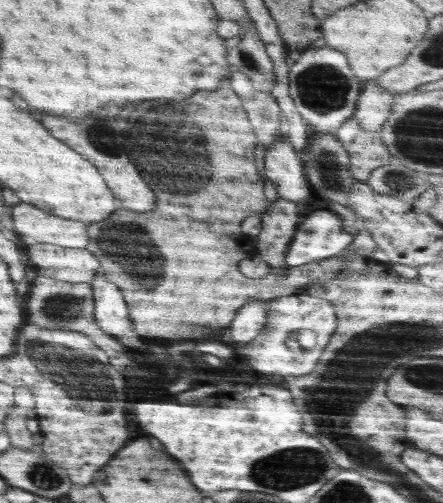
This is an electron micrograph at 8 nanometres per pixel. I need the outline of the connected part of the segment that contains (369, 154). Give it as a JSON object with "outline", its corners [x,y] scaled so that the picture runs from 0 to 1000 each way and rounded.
{"outline":[[[808,262],[801,278],[779,292],[792,310],[792,346],[801,358],[824,362],[837,338],[883,324],[880,302],[847,262]]]}

